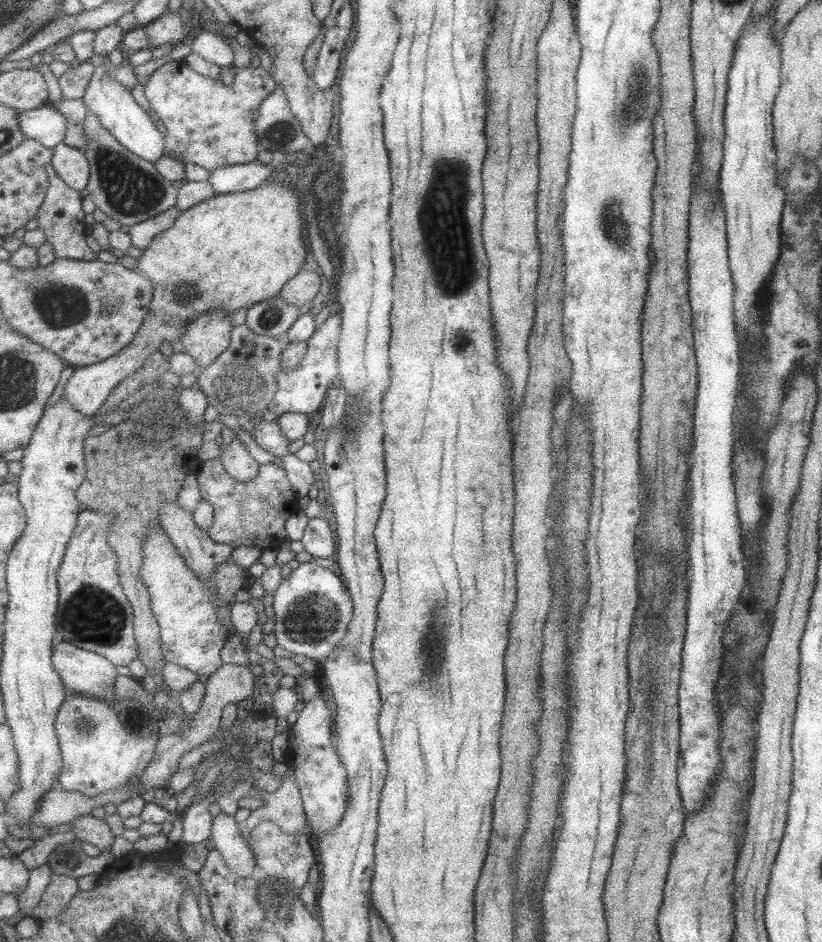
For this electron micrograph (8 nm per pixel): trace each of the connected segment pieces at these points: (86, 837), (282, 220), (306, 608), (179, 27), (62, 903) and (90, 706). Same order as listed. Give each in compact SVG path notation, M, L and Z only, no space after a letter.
M84 814L74 818L71 831L74 838L79 842L92 844L99 848L101 853L108 852L111 849L114 836L109 831L109 826L104 818L93 817L90 814Z
M266 181L253 191L216 194L209 200L199 201L195 206L180 211L175 223L159 232L137 259L136 270L151 281L153 298L149 304L149 312L143 316L131 342L106 360L74 368L73 374L63 387L64 393L61 397L69 401L80 413L93 416L116 384L139 371L149 355L158 350L164 342L176 345L187 325L202 314L211 309L221 309L224 314L232 315L240 308L251 307L255 303L277 297L285 283L299 272L305 262L301 239L303 224L297 209L299 193L291 190L293 187Z
M301 562L288 577L282 578L272 593L273 634L277 646L323 663L346 635L352 617L352 602L344 582L332 572L313 562Z
M165 12L159 18L152 20L143 27L147 35L146 48L150 50L168 42L183 42L185 29L180 21L180 14Z
M52 873L49 884L41 895L40 902L31 912L35 921L56 916L58 912L67 908L67 903L78 891L77 879Z
M68 693L55 718L63 768L59 787L65 791L95 796L128 784L130 776L139 778L149 764L157 738L131 738L117 720L111 704L82 694Z

